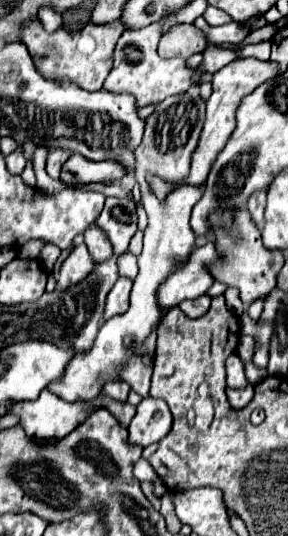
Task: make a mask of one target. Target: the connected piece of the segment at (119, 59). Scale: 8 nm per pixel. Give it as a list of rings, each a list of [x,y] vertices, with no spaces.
[[[158,19],[144,29],[126,29],[124,35],[120,35],[114,51],[114,67],[104,81],[106,91],[130,93],[136,97],[140,107],[148,103],[158,103],[168,95],[188,91],[188,87],[192,85],[192,69],[186,67],[184,59],[164,59],[158,55],[158,39],[162,37],[160,27],[164,27],[164,19]]]

